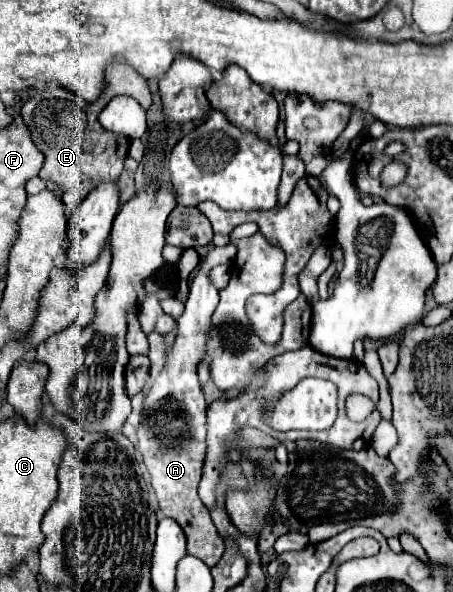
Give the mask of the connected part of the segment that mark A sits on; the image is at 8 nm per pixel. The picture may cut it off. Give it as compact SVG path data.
M229 243L225 247L213 247L207 253L205 261L201 263L201 269L189 287L189 299L185 303L185 311L177 319L175 343L167 355L163 371L159 373L159 377L153 383L153 387L163 387L163 389L151 387L151 391L147 393L141 413L149 413L149 415L143 417L143 421L139 423L139 429L137 429L139 451L143 455L143 463L145 463L147 471L151 475L151 485L155 489L161 511L167 517L175 519L181 525L181 529L185 531L187 551L193 557L199 557L201 561L205 561L205 565L209 565L209 567L217 565L217 561L221 559L221 555L225 551L225 543L219 537L219 533L211 521L209 509L201 503L201 499L197 495L197 485L203 475L201 469L203 469L205 453L207 453L207 445L205 445L207 403L203 397L203 389L199 385L197 365L199 365L201 357L205 355L205 341L207 341L207 335L211 329L211 315L219 303L219 291L209 283L207 275L215 265L229 263L235 255L237 255L237 247L233 243Z

